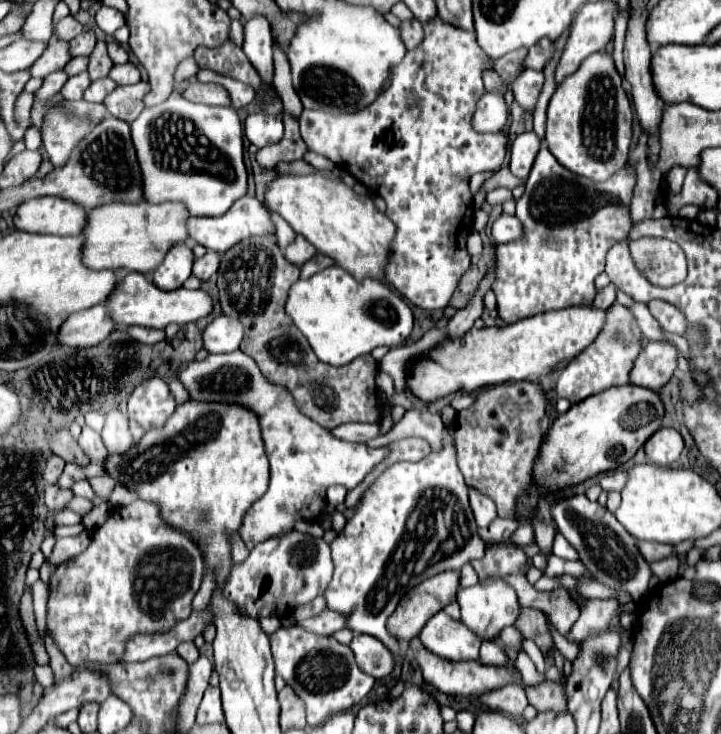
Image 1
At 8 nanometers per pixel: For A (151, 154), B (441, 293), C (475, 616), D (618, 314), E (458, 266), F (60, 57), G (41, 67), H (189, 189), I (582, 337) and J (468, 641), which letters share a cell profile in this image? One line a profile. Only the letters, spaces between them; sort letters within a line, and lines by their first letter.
A H
B E
C
D
F G
I
J

